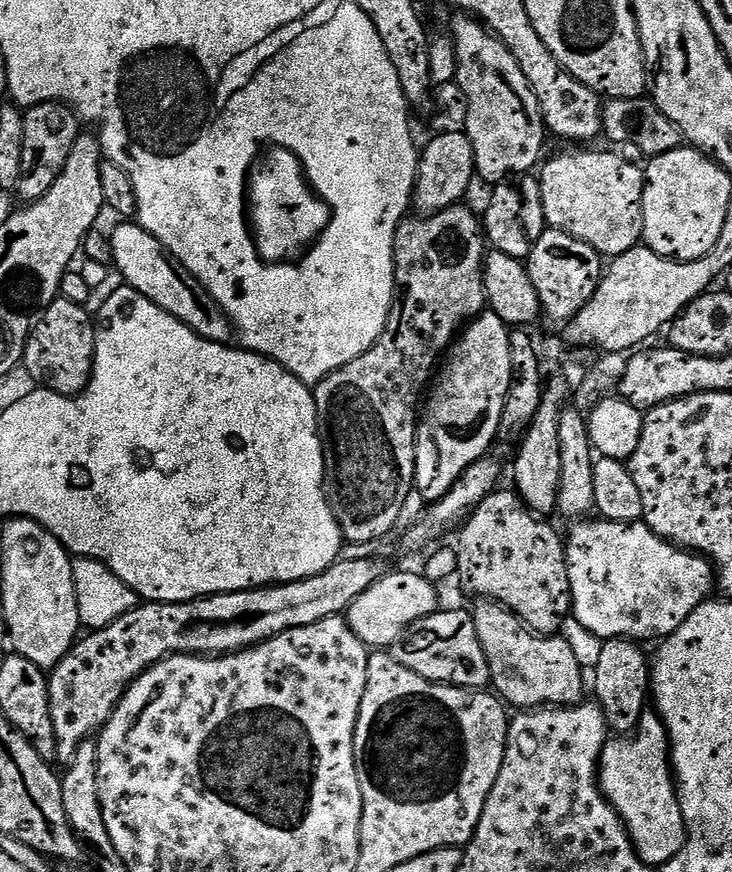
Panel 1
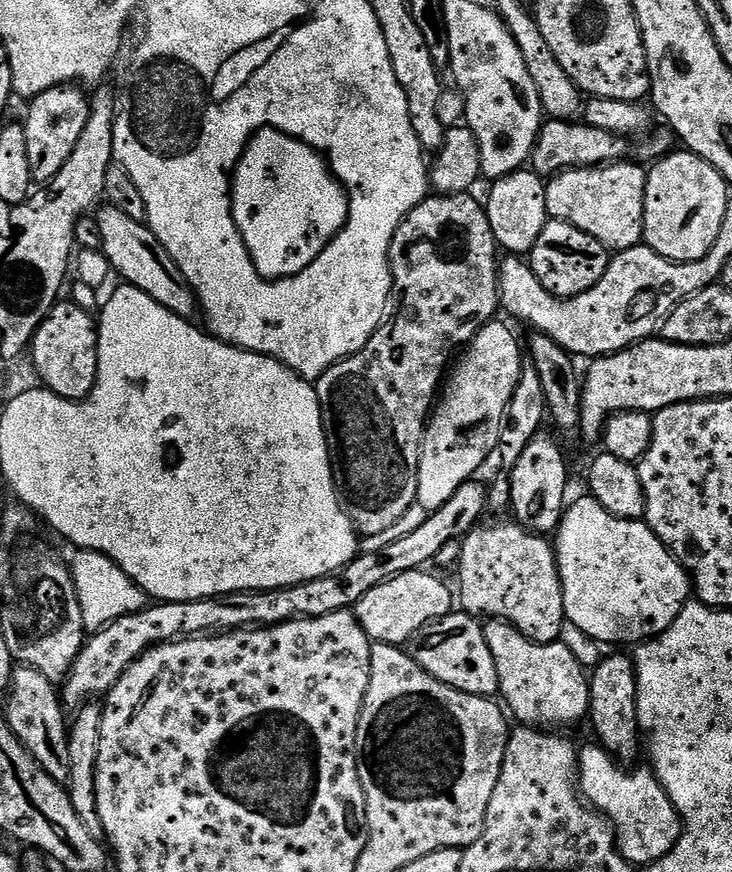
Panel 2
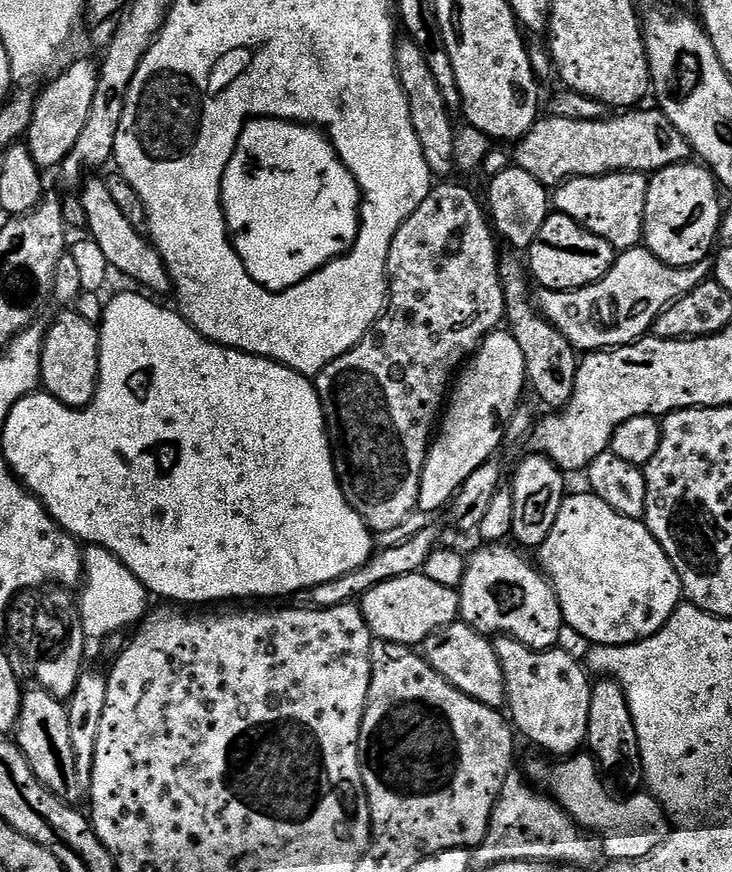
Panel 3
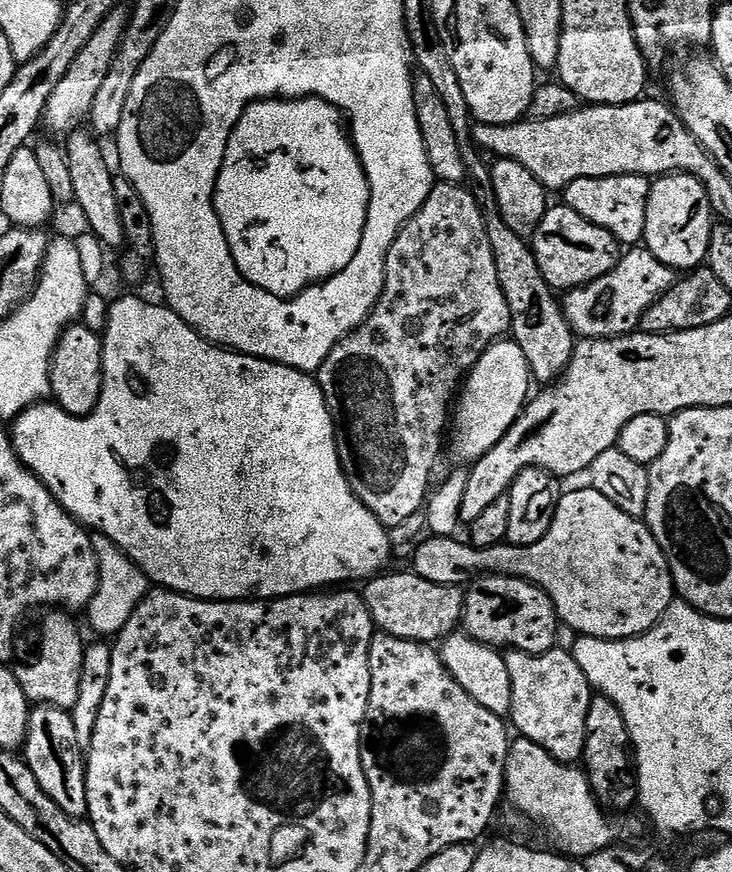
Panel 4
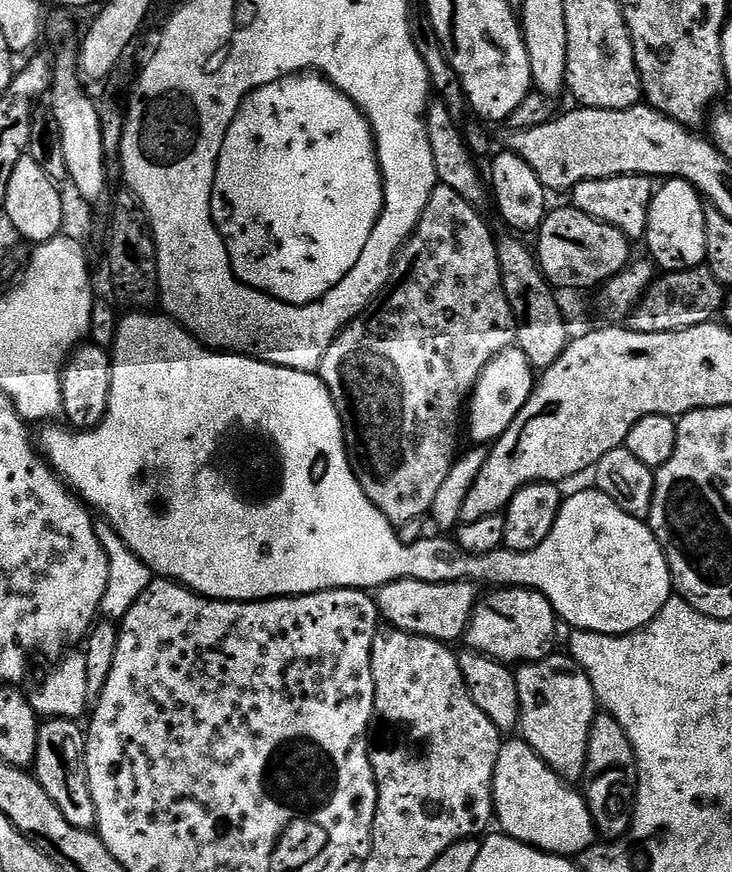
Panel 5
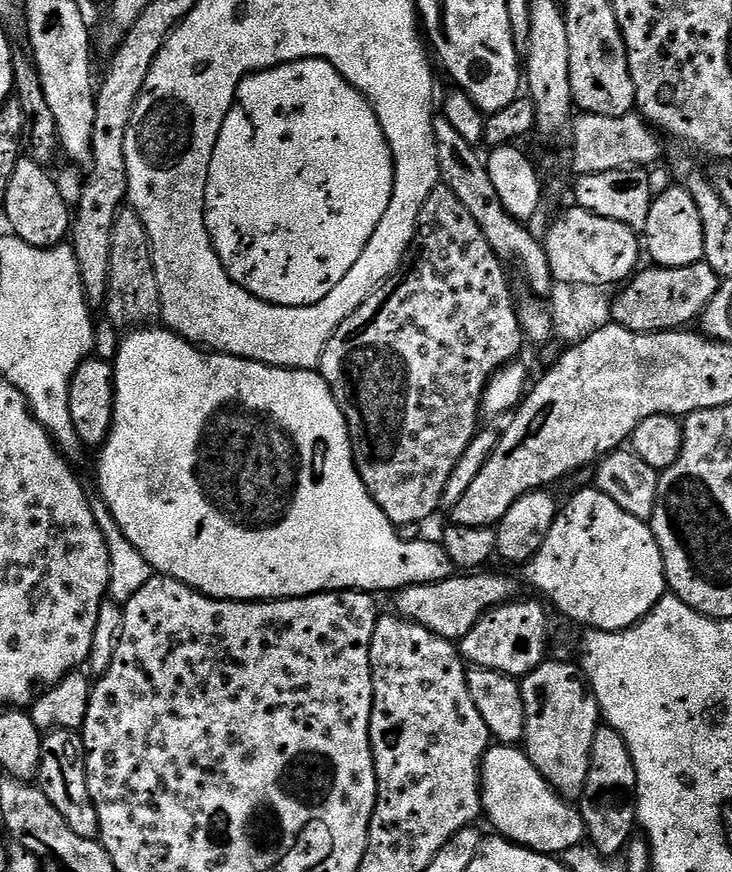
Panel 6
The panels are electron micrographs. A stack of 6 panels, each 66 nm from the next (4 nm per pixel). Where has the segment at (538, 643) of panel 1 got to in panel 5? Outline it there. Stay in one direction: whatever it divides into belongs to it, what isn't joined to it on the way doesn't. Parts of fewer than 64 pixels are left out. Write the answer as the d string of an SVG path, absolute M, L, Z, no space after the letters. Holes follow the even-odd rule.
M553 654L515 669L520 699L519 731L523 740L540 755L563 780L576 782L583 777L588 761L590 726L598 711L598 701L590 678L567 654Z

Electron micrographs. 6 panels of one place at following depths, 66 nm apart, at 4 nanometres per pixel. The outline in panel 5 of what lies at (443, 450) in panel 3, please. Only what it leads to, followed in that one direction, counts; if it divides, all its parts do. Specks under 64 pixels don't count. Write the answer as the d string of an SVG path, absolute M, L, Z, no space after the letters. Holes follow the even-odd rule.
M515 346L498 354L482 370L476 383L476 389L466 405L466 432L473 436L475 443L488 446L500 439L501 434L518 418L522 406L530 398L534 387L534 369L526 354ZM533 375L533 376L532 376Z

